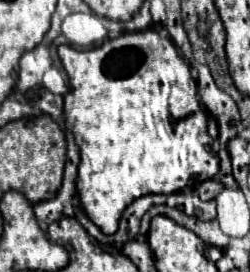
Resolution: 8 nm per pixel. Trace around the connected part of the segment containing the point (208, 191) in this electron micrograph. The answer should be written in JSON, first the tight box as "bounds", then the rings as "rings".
{"bounds":[197,179,223,201],"rings":[[[209,179],[207,183],[201,183],[201,185],[197,187],[197,193],[199,193],[199,197],[201,197],[203,201],[211,201],[211,199],[215,199],[215,197],[219,195],[221,189],[223,189],[223,185],[221,185],[219,181]]]}

